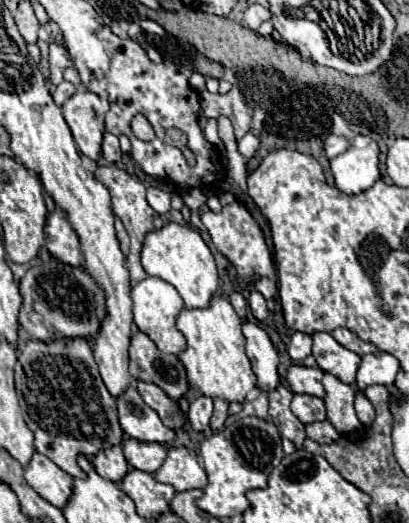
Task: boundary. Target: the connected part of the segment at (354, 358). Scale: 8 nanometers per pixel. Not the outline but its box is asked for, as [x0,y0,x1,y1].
[313,334,361,384]

